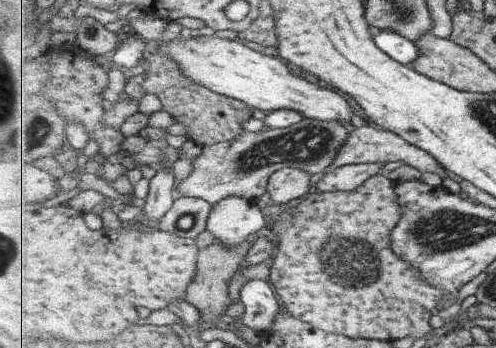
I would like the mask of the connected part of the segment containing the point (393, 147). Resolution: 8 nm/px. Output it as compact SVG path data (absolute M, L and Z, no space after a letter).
M374 124L349 129L349 138L345 140L345 144L339 149L335 162L328 168L327 172L335 172L344 166L352 164L359 165L397 161L411 165L412 167L419 169L421 172L433 172L439 175L442 179L448 178L446 176L446 169L443 169L431 153L409 143L409 141L403 139L403 137L397 135L395 132L381 129Z

